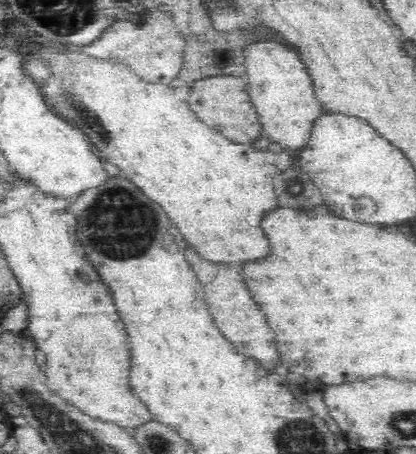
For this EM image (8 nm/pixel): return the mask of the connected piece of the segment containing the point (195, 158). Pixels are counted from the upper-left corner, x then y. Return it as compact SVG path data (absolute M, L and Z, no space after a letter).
M38 46L34 50L32 57L44 60L52 70L52 78L46 86L42 86L46 102L56 108L56 114L72 118L72 122L88 134L90 142L96 144L100 158L116 164L132 184L136 184L152 202L160 204L188 246L194 247L202 258L210 262L232 266L244 266L246 262L262 260L272 254L270 239L261 226L264 216L279 207L273 180L278 173L293 166L287 151L278 154L264 152L224 138L217 130L202 124L186 102L178 102L174 98L172 85L140 82L140 77L123 64L108 66L100 60L96 62L92 56L78 54L70 47L52 51Z

